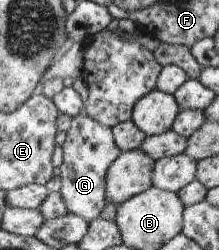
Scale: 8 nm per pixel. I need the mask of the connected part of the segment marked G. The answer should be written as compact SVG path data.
M82 114L73 117L62 147L63 162L59 167L61 179L59 194L63 197L70 214L91 222L99 217L108 201L105 196L105 175L121 149L115 144L111 128Z

